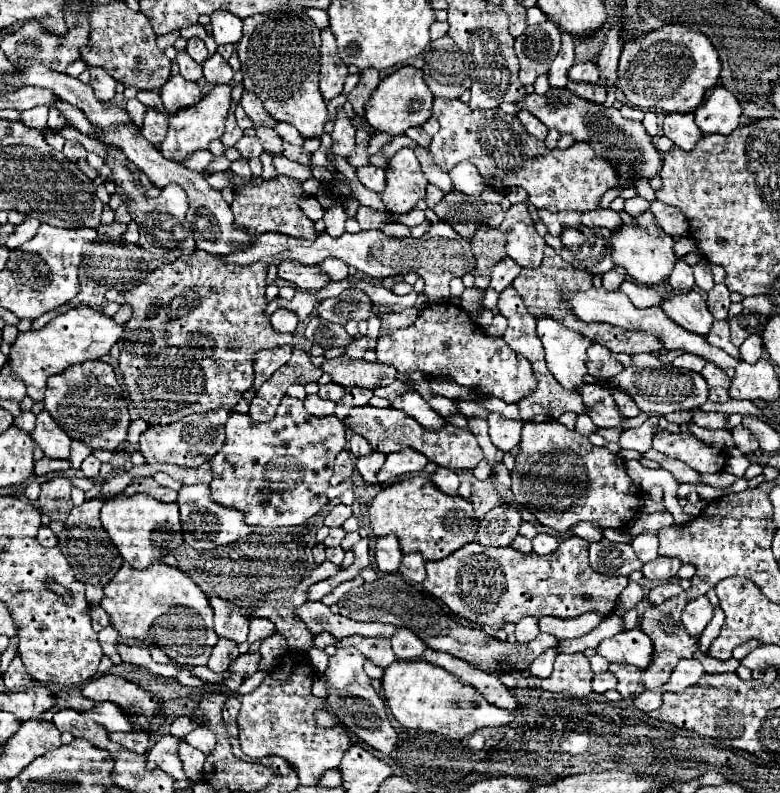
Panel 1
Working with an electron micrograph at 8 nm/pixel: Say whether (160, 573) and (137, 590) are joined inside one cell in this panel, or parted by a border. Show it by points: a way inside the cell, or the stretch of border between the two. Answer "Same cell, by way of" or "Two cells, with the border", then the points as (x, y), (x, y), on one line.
Same cell, by way of (151, 587)

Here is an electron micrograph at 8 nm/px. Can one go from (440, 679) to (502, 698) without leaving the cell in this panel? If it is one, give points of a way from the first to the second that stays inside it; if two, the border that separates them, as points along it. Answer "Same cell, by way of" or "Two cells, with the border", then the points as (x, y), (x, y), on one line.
Two cells, with the border (419, 658), (454, 673), (463, 683), (476, 687), (481, 692), (481, 695), (486, 697), (493, 705), (511, 712)

